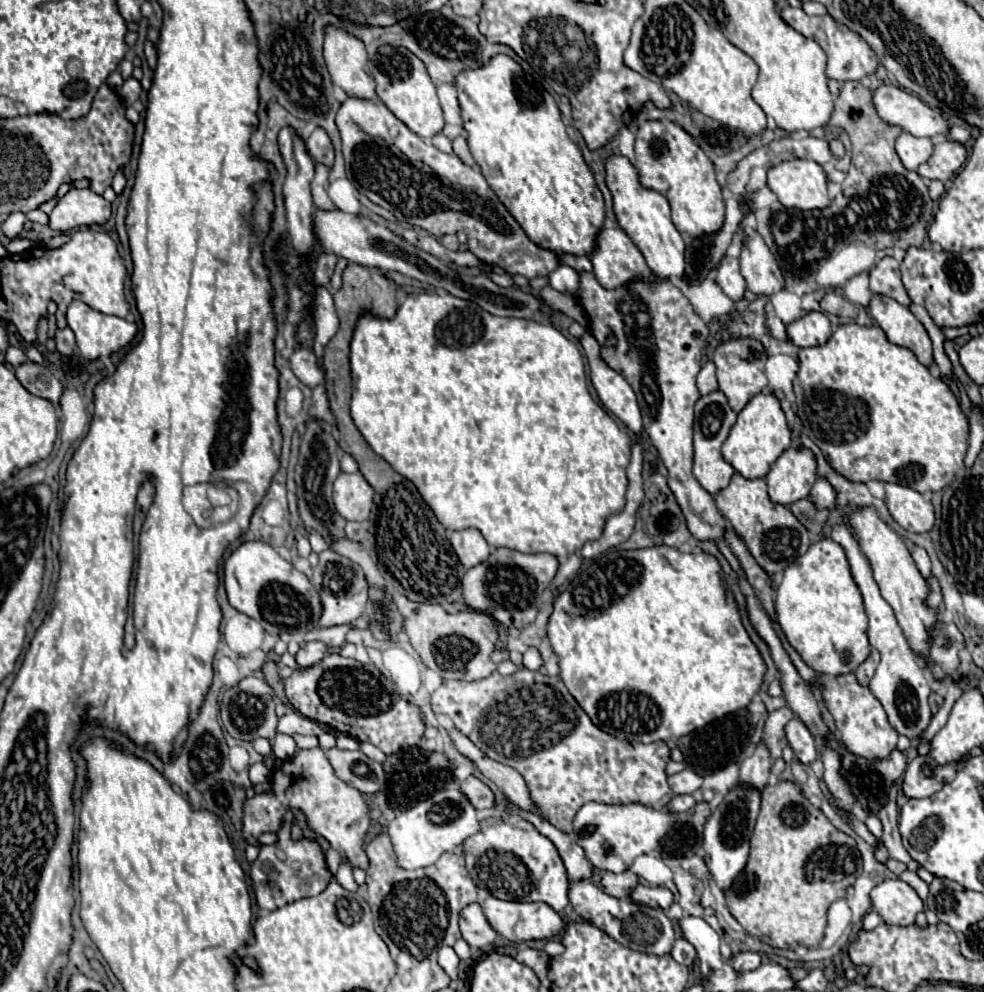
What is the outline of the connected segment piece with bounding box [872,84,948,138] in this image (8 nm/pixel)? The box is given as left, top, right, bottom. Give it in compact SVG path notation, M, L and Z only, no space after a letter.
M878 86L872 92L872 102L882 122L898 126L904 132L928 138L948 134L948 124L944 122L940 112L934 112L918 96L898 86Z

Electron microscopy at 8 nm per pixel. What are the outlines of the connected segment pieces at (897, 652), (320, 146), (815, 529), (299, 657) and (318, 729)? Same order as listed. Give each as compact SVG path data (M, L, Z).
M838 524L832 530L830 538L834 542L838 542L840 546L844 546L844 550L846 550L846 556L848 556L848 562L850 562L850 568L852 568L852 576L854 576L854 580L856 580L862 596L864 596L864 606L866 606L866 614L868 614L868 620L870 620L870 626L868 626L870 644L882 654L882 660L876 668L876 674L870 680L870 692L884 706L884 710L888 714L888 722L898 734L902 734L910 740L920 740L920 736L924 734L924 730L928 728L930 718L932 718L930 706L928 706L930 686L928 686L924 668L918 662L918 658L914 656L914 652L910 650L908 640L904 638L904 632L900 630L900 624L896 622L894 610L880 596L880 590L878 590L878 586L874 582L874 576L872 576L872 568L870 568L866 556L860 552L858 542L850 534L850 530L844 524Z
M314 128L314 132L306 140L306 146L308 146L308 152L312 154L312 158L316 162L322 162L326 166L332 166L332 162L334 162L334 146L332 146L326 130Z
M802 498L800 502L794 502L794 504L790 506L790 510L792 510L792 514L808 528L808 532L810 532L814 538L820 536L824 524L826 524L826 520L828 520L828 514L830 514L828 510L818 510L810 498Z
M306 642L298 650L298 654L294 658L296 658L298 668L308 668L308 666L314 666L316 662L320 662L320 658L324 658L326 652L328 652L326 644L322 644L322 642Z
M288 708L288 712L278 720L278 732L284 734L310 734L310 736L320 736L324 730L318 722L302 716L298 710Z

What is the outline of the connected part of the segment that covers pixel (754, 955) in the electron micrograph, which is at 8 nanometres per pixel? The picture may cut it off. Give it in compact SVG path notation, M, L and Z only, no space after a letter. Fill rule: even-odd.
M742 952L732 960L734 970L738 972L746 972L746 970L756 970L762 964L762 958L758 952Z

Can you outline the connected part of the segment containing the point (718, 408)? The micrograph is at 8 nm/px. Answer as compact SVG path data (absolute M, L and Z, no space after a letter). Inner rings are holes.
M720 390L700 396L700 400L694 406L694 478L712 496L722 488L726 488L734 474L732 464L728 464L722 458L722 444L728 438L728 432L734 426L734 422L736 422L736 412L728 406L728 400Z

